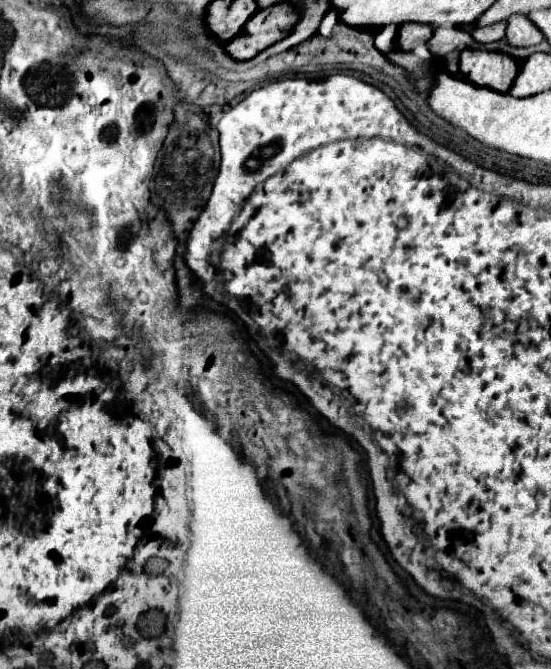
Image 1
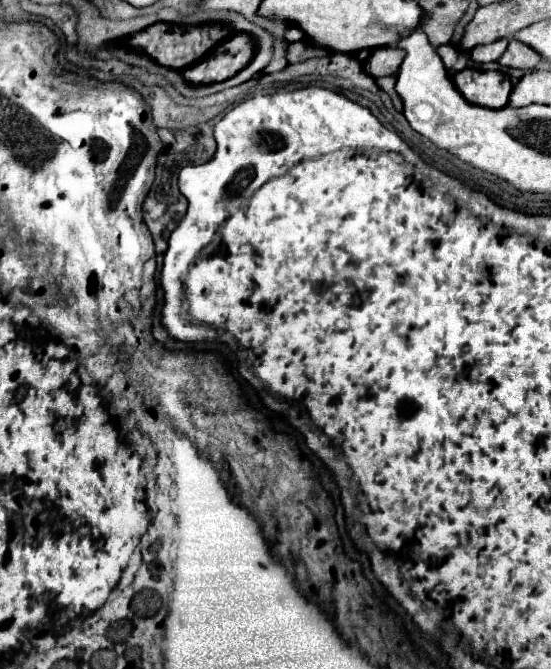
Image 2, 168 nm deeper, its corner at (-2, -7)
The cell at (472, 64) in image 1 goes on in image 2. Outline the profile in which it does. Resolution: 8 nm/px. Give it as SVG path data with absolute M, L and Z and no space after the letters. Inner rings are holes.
M464 69L454 75L454 85L468 103L488 109L506 107L512 91L510 79L496 71Z

